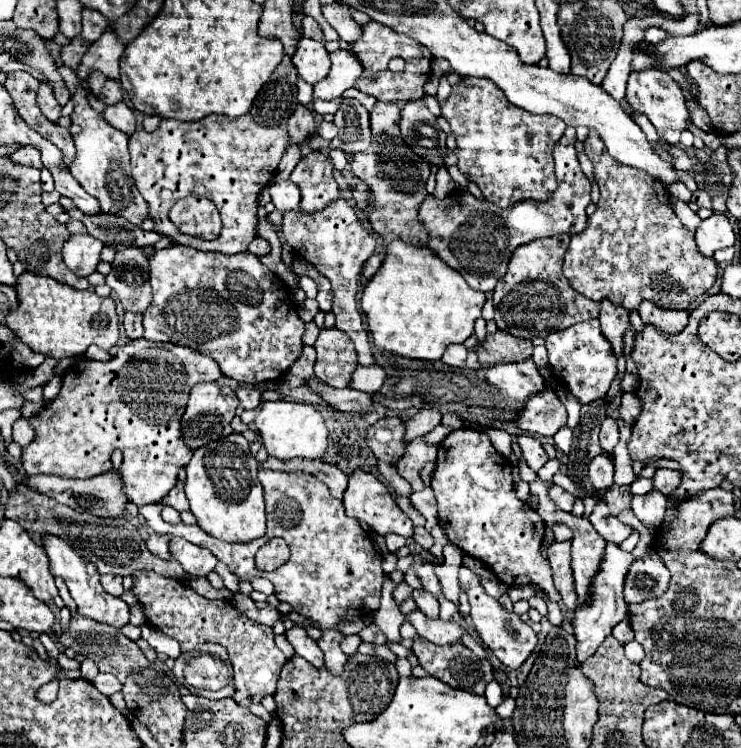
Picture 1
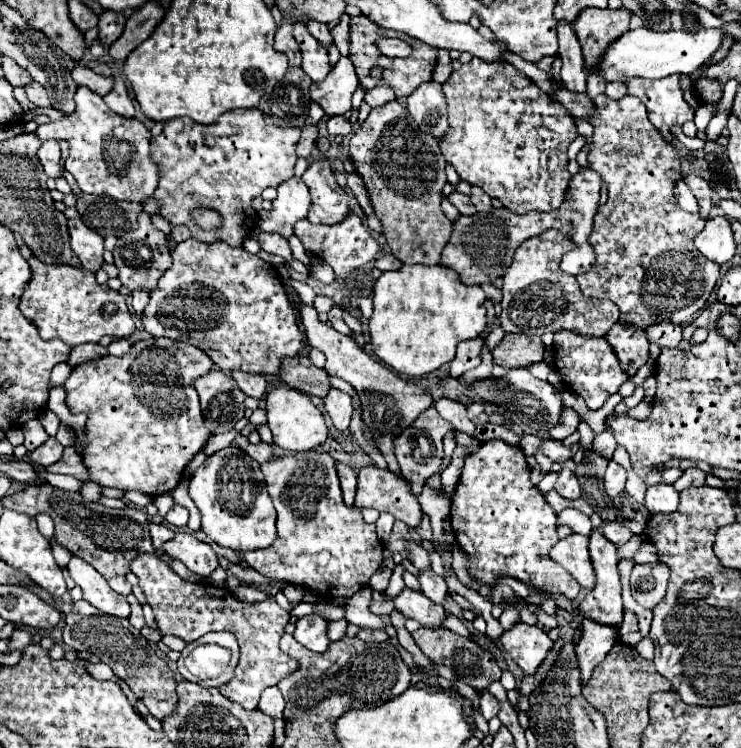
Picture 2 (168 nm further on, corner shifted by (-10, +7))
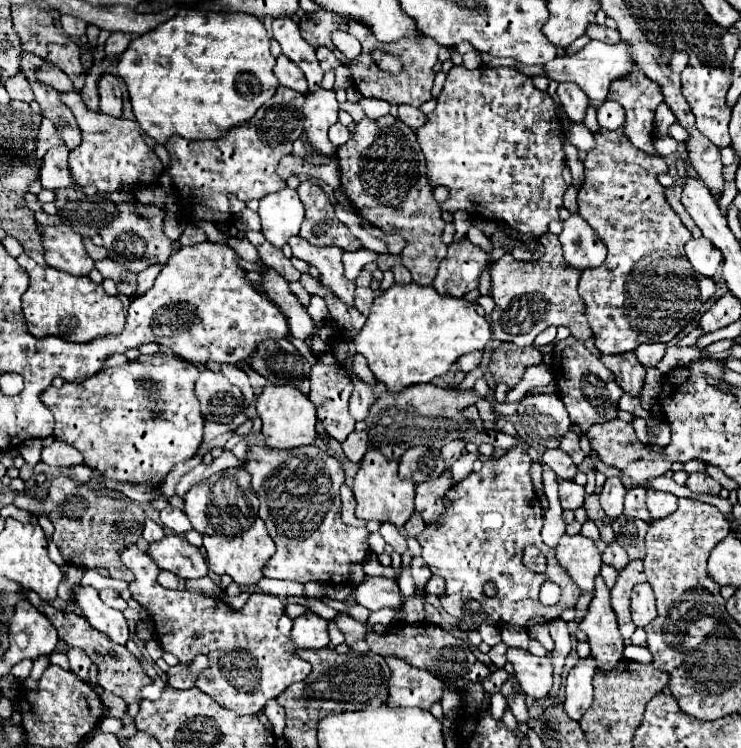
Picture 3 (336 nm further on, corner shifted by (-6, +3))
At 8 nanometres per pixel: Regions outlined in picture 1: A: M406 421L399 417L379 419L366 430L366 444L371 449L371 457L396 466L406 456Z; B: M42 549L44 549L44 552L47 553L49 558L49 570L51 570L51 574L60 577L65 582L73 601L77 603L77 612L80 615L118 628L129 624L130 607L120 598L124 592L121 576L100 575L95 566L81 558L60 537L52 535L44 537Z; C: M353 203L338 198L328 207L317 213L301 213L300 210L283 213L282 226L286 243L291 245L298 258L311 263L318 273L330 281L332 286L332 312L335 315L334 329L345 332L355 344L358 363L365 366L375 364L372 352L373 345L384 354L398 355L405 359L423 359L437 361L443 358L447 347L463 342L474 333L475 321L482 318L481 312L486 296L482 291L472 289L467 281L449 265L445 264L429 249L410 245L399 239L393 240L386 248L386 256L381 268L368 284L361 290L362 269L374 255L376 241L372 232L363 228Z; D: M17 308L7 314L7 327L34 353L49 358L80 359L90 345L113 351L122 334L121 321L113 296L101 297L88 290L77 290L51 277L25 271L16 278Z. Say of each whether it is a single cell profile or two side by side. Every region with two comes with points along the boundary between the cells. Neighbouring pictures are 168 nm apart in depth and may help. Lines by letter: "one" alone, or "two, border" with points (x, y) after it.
A: one
B: two, border (100, 575), (99, 581), (102, 588), (110, 594), (119, 597)
C: two, border (361, 290), (358, 295), (359, 309), (363, 315), (369, 339), (373, 344)
D: one

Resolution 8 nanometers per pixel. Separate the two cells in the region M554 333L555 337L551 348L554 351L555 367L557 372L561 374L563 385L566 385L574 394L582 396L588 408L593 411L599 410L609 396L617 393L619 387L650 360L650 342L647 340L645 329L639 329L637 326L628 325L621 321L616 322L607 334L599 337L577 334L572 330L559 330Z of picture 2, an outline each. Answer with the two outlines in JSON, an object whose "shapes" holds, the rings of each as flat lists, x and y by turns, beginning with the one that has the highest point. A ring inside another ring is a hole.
{"shapes":[[[618,321,604,334,617,355,621,369,634,376,648,360,649,344,645,329]],[[572,330,554,332,552,349,554,351,555,367,561,374,561,380,571,392,583,397,588,408,599,410,607,398,619,391,619,387,629,379,629,375,621,369,617,355,605,336,589,337,577,334]]]}

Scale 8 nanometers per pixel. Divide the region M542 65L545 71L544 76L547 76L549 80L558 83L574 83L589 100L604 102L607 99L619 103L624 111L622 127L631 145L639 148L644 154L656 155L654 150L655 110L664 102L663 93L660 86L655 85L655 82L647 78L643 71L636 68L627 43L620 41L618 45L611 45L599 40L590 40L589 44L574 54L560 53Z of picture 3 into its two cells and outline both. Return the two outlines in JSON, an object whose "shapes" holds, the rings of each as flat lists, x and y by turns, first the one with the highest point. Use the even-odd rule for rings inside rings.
{"shapes":[[[590,40,589,44,574,54,560,53,554,59,544,62,543,70,549,80,555,82,571,82,579,86,589,100,604,102,607,99,611,82,630,74,636,68,631,59,631,51,625,42,620,41,618,45,607,44,599,40]],[[633,68,633,71,624,77,619,78,611,82,607,100,619,103,623,107,624,121,622,127,624,128,624,134,631,141,631,145,639,148,644,154,649,156,655,156,654,150,654,119,655,110,658,108,663,99,663,93,661,93,660,86,655,85,647,75,640,71,638,68]]]}

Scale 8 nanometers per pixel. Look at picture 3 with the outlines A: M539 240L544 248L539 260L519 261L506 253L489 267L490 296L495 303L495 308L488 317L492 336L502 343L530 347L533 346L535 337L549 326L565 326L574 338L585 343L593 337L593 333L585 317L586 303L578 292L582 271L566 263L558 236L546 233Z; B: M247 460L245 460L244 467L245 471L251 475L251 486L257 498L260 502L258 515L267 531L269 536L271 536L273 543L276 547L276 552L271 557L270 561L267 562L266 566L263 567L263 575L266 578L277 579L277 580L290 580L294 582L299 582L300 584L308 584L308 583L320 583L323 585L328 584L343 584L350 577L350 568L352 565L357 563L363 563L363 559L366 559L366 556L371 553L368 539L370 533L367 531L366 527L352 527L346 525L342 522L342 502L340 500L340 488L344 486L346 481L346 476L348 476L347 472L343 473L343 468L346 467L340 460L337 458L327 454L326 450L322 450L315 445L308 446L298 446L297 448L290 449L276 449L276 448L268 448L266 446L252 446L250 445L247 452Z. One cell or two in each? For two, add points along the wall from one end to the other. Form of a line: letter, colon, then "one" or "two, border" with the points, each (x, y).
A: one
B: one

